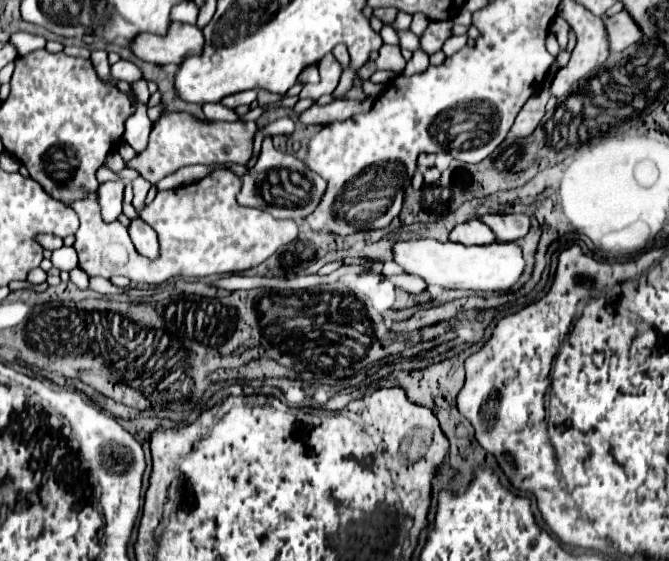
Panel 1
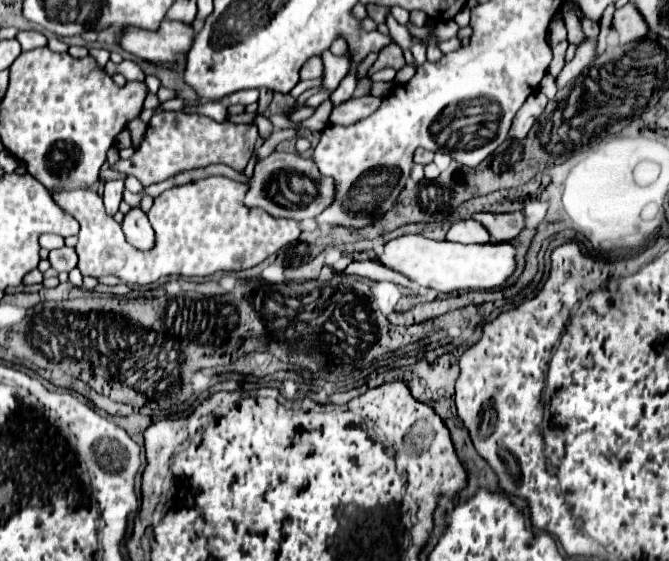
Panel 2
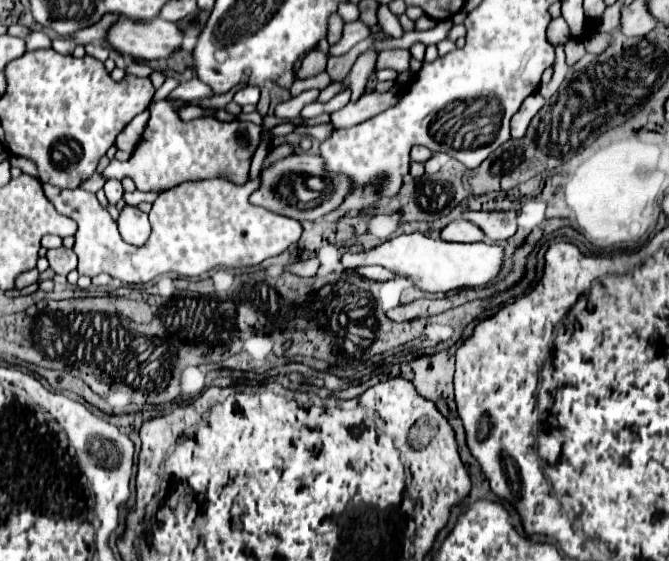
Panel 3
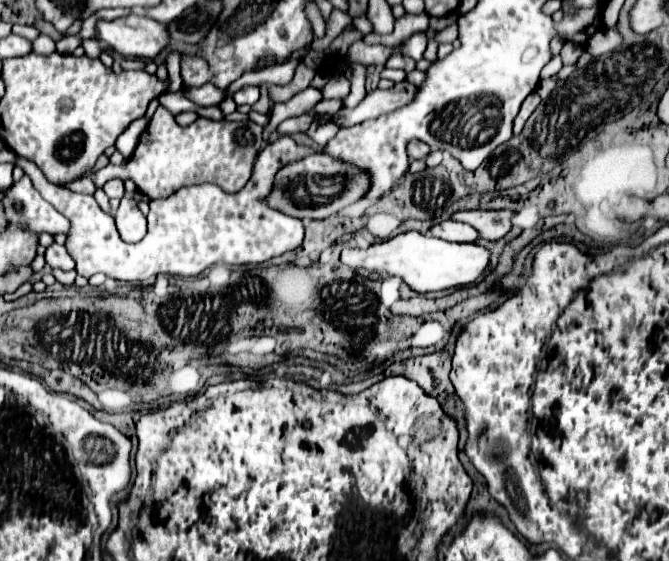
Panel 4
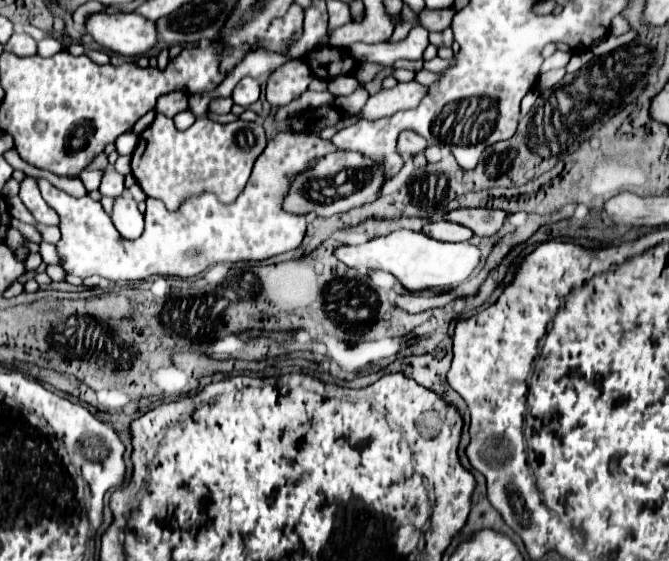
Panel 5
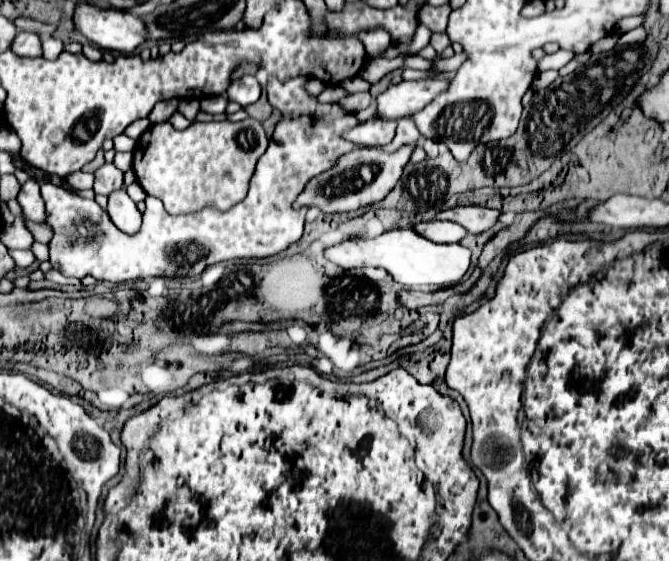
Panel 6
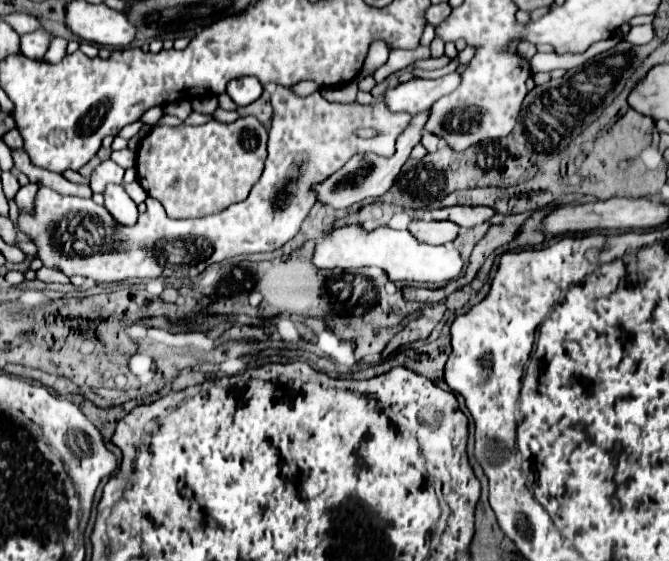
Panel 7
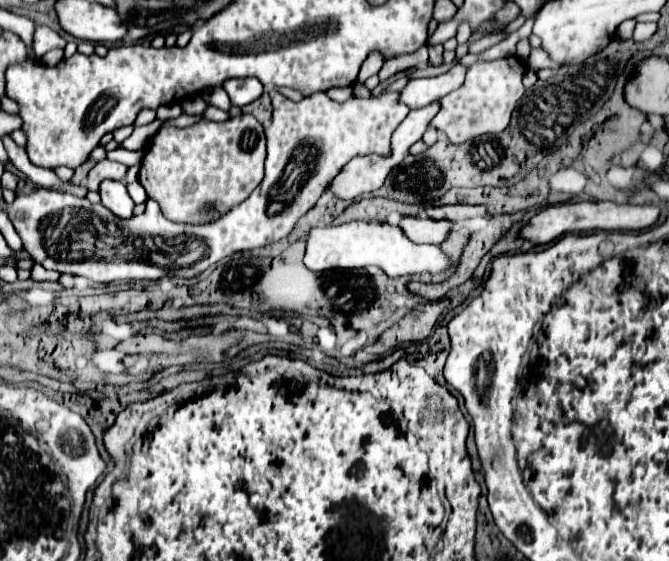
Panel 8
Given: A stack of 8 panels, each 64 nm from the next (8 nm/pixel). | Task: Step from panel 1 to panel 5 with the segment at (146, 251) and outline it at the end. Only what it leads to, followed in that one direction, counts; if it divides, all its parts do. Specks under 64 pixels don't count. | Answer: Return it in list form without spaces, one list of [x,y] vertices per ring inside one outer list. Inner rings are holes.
[[[124,192],[122,196],[118,196],[114,200],[112,222],[114,222],[116,230],[128,240],[136,240],[142,234],[142,230],[144,230],[144,216],[138,210],[136,200],[128,192]]]

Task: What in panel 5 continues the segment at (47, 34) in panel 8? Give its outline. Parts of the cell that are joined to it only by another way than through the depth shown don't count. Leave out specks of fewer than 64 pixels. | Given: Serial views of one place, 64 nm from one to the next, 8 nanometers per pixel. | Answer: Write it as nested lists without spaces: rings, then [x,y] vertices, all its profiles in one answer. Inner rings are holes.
[[[14,34],[8,44],[4,46],[6,52],[12,52],[16,56],[34,56],[38,50],[36,50],[36,40],[28,34]]]

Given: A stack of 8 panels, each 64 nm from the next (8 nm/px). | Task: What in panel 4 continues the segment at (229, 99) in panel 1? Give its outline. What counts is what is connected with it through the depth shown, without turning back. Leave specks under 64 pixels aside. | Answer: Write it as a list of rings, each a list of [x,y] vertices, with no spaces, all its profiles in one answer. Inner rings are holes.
[[[244,86],[238,92],[234,92],[232,98],[234,98],[236,104],[248,104],[248,106],[252,106],[258,100],[258,96],[260,96],[258,86]]]

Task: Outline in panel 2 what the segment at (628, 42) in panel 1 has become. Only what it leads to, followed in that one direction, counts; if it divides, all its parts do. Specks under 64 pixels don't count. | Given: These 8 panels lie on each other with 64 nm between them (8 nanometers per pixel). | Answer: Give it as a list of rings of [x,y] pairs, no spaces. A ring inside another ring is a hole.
[[[628,2],[626,6],[616,10],[616,14],[614,14],[614,28],[618,30],[620,44],[632,42],[632,40],[640,40],[650,30],[646,20],[642,18],[642,14],[638,12],[638,8],[632,2]]]

